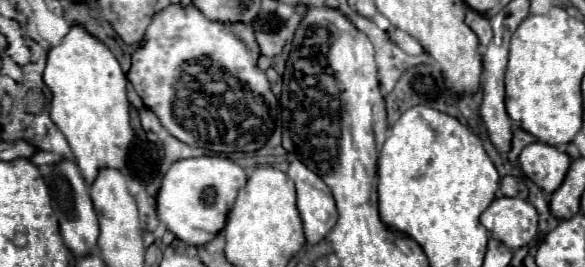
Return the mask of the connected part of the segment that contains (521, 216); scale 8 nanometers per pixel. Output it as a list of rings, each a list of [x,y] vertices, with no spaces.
[[[516,197],[494,199],[480,215],[480,223],[512,251],[528,245],[538,231],[538,213],[530,201]]]

